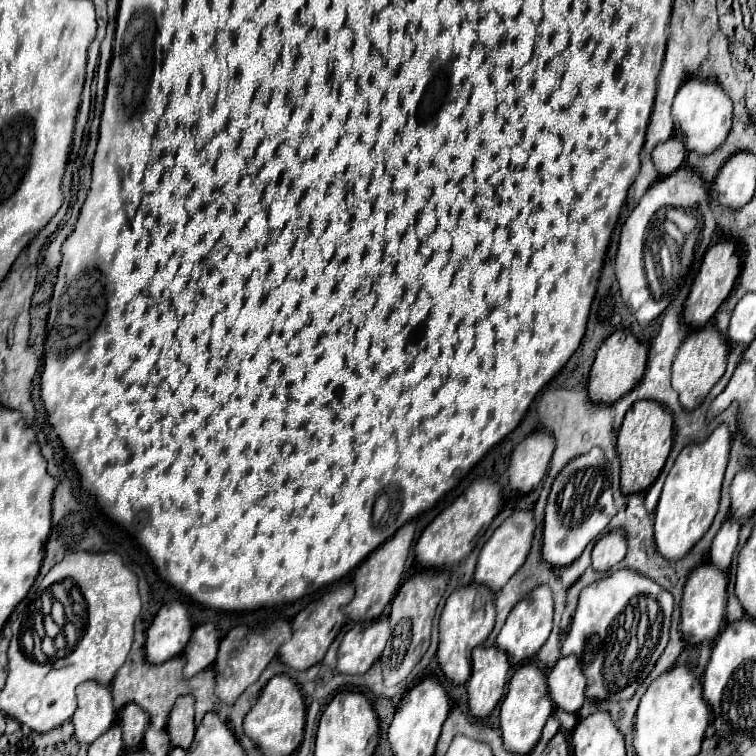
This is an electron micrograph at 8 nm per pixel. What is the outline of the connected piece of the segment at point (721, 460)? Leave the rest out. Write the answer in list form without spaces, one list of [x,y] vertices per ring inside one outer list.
[[[721,424],[705,442],[685,446],[675,460],[655,510],[655,544],[663,558],[683,558],[683,554],[687,554],[691,546],[695,546],[709,530],[719,508],[719,494],[729,460],[729,446],[731,432],[727,424]]]

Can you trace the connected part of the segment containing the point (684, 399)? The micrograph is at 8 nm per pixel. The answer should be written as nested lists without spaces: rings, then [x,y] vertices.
[[[713,324],[693,330],[685,338],[673,360],[673,378],[671,378],[673,388],[679,394],[679,402],[685,410],[695,410],[703,402],[703,398],[711,392],[711,388],[721,380],[727,366],[727,354],[729,344],[725,344],[723,336],[717,334],[717,328]]]

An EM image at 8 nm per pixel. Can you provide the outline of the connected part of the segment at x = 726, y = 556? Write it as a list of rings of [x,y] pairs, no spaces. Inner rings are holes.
[[[727,518],[721,526],[721,530],[717,532],[713,544],[711,544],[711,564],[717,566],[719,570],[727,570],[731,566],[733,560],[733,552],[737,548],[737,538],[739,538],[739,528],[741,524],[735,518]]]

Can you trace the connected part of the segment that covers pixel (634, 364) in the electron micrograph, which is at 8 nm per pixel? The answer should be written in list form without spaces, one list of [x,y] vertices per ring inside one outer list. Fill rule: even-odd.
[[[629,330],[613,332],[597,350],[595,362],[591,366],[587,384],[589,400],[595,404],[615,404],[621,396],[625,396],[637,386],[637,382],[645,372],[645,364],[647,364],[647,348],[641,342],[637,342]]]

